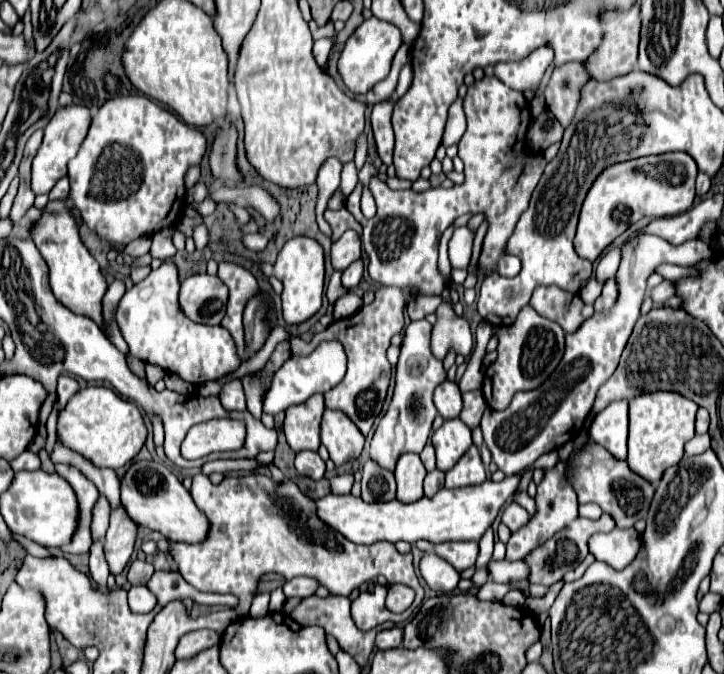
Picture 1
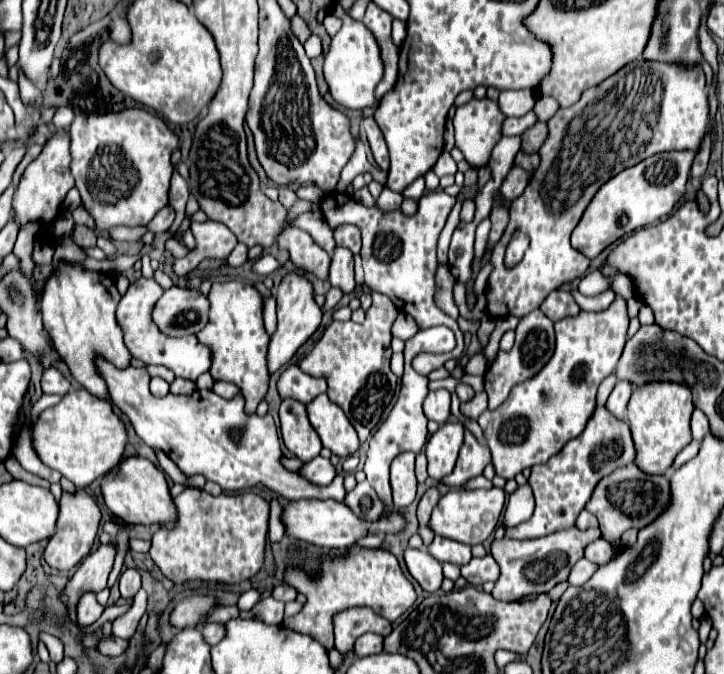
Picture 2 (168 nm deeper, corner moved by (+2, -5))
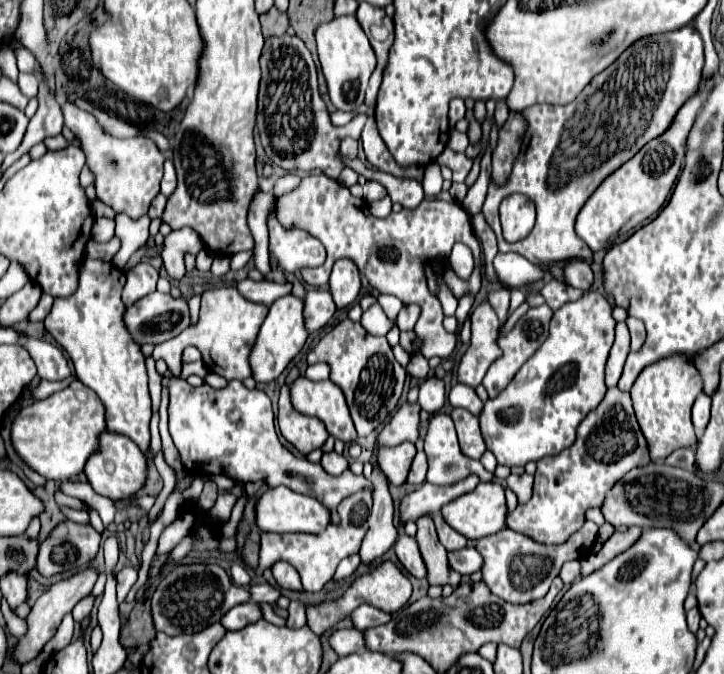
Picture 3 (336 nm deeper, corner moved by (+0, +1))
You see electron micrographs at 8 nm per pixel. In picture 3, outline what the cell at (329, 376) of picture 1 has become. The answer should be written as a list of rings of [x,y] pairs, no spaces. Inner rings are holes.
[[[323,363],[311,365],[311,367],[307,367],[305,377],[311,379],[311,381],[325,381],[325,379],[329,379],[329,367],[323,365]]]

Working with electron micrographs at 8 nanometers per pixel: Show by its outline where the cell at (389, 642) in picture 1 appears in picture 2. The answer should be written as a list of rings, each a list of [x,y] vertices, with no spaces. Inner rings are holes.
[[[365,633],[357,639],[357,643],[353,645],[353,653],[355,657],[367,657],[367,655],[375,655],[383,651],[383,637],[375,635],[375,633]]]

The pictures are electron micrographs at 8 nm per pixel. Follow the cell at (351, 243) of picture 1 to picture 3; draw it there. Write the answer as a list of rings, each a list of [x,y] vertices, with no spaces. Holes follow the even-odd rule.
[[[337,259],[333,265],[333,273],[329,279],[329,291],[335,299],[335,305],[349,307],[361,289],[359,281],[359,269],[353,265],[351,259]]]

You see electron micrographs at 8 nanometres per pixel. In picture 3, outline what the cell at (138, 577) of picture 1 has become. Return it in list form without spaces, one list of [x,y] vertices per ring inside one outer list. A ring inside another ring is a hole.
[[[125,567],[125,569],[121,569],[117,573],[117,597],[119,597],[119,603],[125,601],[127,593],[135,585],[135,581],[137,581],[137,569],[133,569],[133,567]]]

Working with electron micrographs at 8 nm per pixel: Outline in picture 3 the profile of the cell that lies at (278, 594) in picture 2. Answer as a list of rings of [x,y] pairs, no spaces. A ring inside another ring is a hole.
[[[269,583],[261,585],[251,585],[251,597],[255,603],[275,603],[281,597],[281,591]]]

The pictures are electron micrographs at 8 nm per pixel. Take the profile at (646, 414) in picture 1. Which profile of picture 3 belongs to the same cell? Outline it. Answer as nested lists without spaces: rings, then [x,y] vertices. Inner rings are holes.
[[[683,353],[669,355],[641,371],[641,375],[631,387],[631,399],[633,399],[635,417],[649,445],[651,461],[665,459],[675,449],[693,447],[697,443],[691,423],[691,407],[699,393],[701,393],[701,377],[697,369],[691,365],[689,355]]]

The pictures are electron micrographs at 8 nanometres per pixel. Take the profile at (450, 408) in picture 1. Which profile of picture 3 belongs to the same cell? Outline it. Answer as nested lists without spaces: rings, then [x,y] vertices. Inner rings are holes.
[[[429,377],[421,383],[419,405],[427,413],[437,413],[445,405],[445,383],[437,377]]]

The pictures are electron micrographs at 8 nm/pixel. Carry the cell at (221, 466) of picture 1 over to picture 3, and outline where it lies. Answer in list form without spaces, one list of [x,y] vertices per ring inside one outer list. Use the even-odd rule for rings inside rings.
[[[331,451],[331,453],[325,453],[321,457],[321,467],[329,475],[339,475],[339,473],[343,473],[349,467],[349,463],[347,463],[347,459],[343,455],[337,455],[335,451]]]

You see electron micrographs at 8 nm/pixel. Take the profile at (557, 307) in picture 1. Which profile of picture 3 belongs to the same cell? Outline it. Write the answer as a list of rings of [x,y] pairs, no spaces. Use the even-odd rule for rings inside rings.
[[[551,279],[543,289],[541,289],[541,295],[545,297],[545,303],[557,311],[561,305],[569,303],[569,301],[577,301],[579,297],[583,297],[585,291],[581,289],[575,289],[575,287],[569,287],[569,285],[563,285],[555,279]]]

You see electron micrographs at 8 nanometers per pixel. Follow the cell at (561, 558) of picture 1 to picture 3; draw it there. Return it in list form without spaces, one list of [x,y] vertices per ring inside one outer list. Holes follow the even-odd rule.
[[[585,521],[585,525],[573,533],[561,545],[547,545],[539,543],[523,533],[517,533],[509,527],[501,529],[499,533],[487,535],[477,541],[477,549],[483,555],[483,581],[489,585],[491,593],[509,601],[509,603],[529,603],[537,597],[545,597],[549,591],[551,581],[559,575],[561,565],[571,559],[583,559],[591,553],[593,543],[597,539],[597,525],[593,521]]]

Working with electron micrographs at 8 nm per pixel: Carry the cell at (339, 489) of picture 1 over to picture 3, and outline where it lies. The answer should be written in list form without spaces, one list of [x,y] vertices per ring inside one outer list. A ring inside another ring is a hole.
[[[181,377],[163,379],[163,387],[169,389],[169,433],[189,473],[219,473],[233,479],[235,485],[255,481],[265,481],[269,487],[285,485],[315,497],[329,509],[335,509],[343,497],[369,485],[363,475],[353,475],[349,469],[333,477],[321,465],[297,459],[287,451],[275,431],[271,399],[263,391],[249,391],[241,381],[229,381],[223,389],[207,383],[191,387]]]

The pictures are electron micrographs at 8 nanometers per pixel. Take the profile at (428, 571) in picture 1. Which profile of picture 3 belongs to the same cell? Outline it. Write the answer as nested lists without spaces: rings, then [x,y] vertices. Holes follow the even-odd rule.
[[[399,535],[397,543],[395,543],[395,553],[399,557],[399,561],[403,563],[403,567],[417,579],[425,579],[427,577],[427,567],[425,567],[425,561],[421,557],[421,551],[419,551],[419,545],[413,537],[409,535]]]

